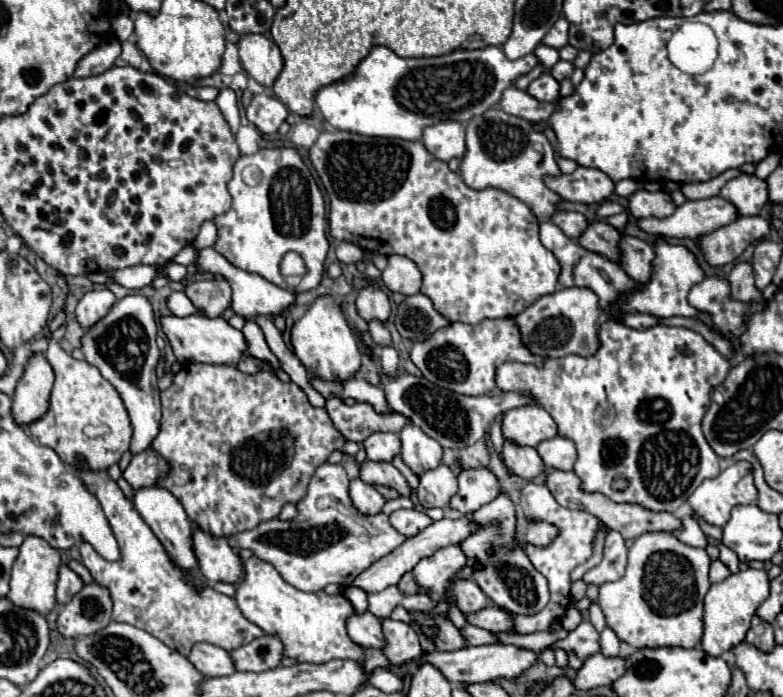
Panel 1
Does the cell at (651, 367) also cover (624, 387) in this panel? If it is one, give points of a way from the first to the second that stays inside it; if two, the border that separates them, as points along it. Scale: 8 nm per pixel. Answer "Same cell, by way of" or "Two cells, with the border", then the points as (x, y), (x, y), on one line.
Same cell, by way of (639, 380)

